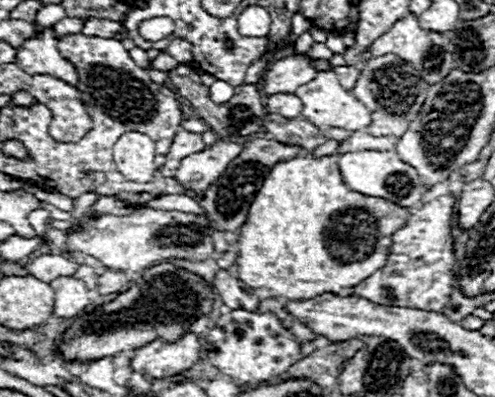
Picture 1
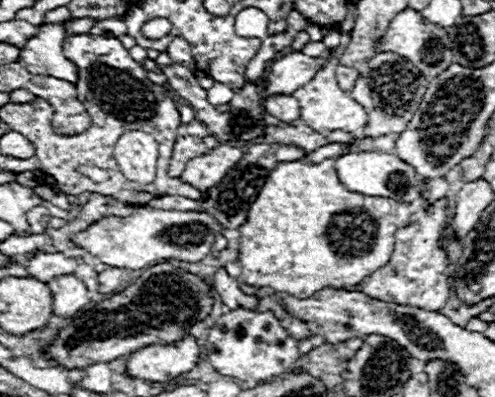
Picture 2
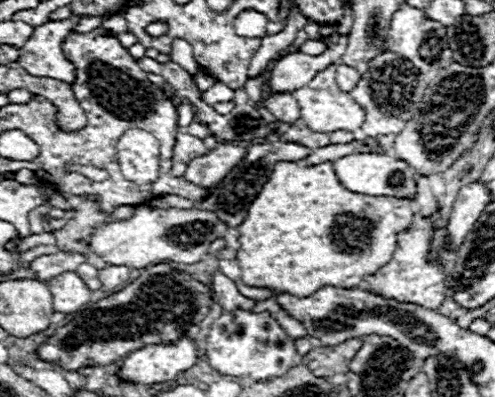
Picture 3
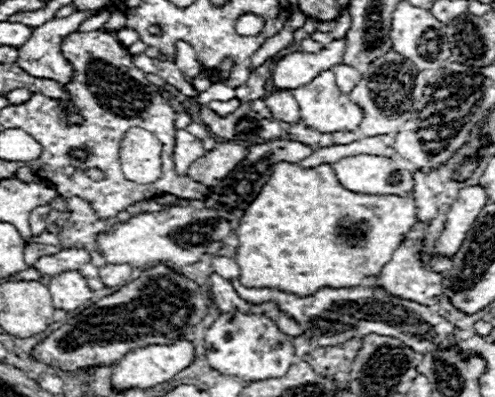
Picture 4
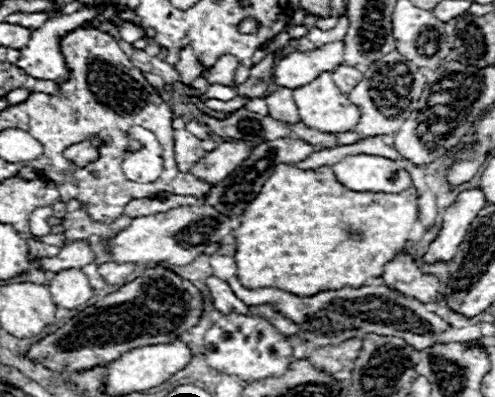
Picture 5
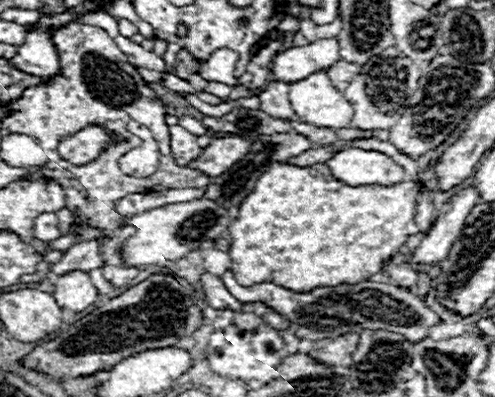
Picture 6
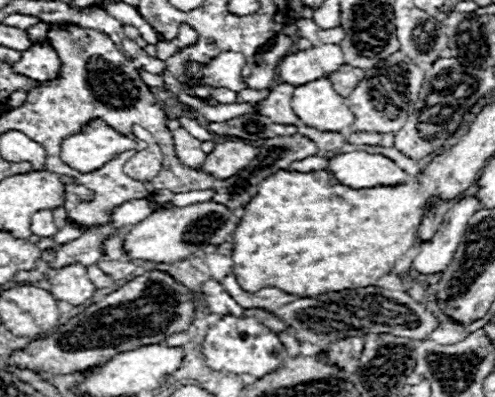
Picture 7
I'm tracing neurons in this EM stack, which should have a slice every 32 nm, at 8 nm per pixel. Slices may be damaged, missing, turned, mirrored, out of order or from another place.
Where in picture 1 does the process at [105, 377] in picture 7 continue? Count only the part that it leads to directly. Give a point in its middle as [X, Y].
[160, 360]

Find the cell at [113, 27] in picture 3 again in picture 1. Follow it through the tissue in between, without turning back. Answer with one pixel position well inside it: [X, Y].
[108, 29]

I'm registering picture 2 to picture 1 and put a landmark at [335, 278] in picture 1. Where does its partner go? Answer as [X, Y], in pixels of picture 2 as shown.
[336, 274]

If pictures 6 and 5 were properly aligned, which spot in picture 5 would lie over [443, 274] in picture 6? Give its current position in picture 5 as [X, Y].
[447, 279]

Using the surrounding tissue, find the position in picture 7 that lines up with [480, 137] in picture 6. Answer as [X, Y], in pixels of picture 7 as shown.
[484, 142]

